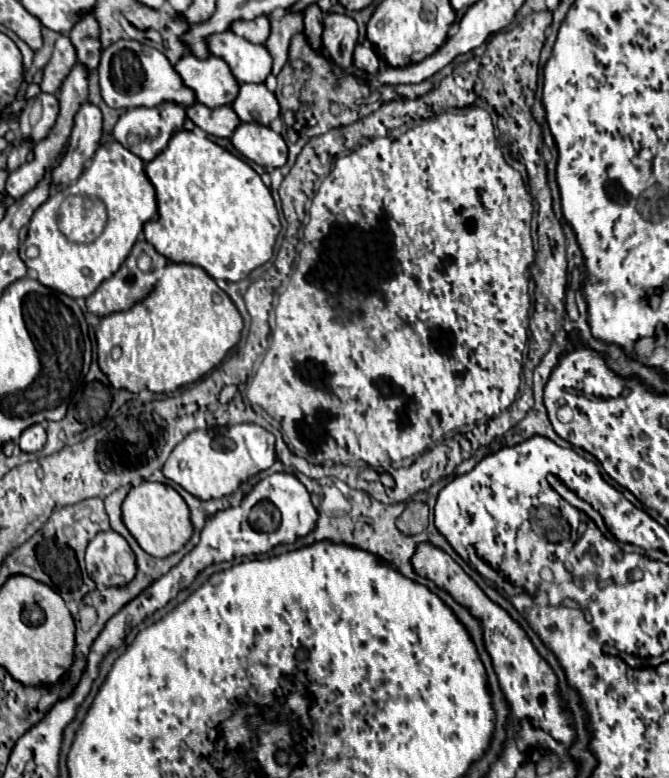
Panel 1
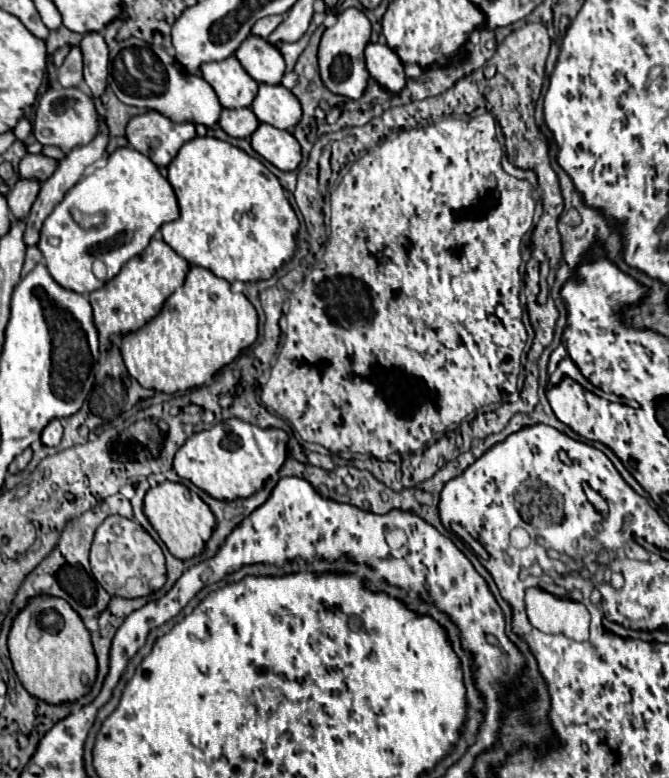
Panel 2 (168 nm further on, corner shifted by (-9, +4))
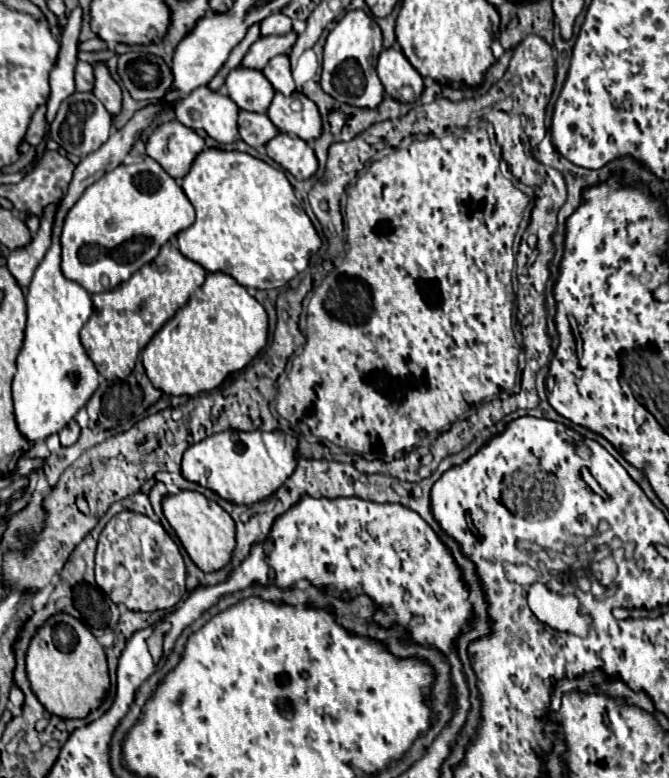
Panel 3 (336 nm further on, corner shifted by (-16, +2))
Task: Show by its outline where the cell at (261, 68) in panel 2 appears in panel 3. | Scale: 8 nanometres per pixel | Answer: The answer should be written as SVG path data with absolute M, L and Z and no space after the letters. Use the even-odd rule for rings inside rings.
M286 54L282 56L274 56L266 68L262 70L264 76L272 82L272 86L282 92L284 96L290 96L294 90L296 90L296 84L294 84L294 78L292 78L292 72L290 72L290 60Z

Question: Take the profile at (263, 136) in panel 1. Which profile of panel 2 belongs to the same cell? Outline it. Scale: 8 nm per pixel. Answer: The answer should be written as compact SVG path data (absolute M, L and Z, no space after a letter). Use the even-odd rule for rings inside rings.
M259 124L259 128L251 134L251 146L257 154L283 172L295 170L301 162L301 146L295 136L269 124Z

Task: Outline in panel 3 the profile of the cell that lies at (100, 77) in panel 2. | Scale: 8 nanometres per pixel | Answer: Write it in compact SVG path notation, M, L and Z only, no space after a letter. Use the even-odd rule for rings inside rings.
M96 64L94 76L96 76L94 96L106 106L106 110L112 116L118 116L120 110L122 110L122 88L118 86L118 82L112 80L106 64Z

